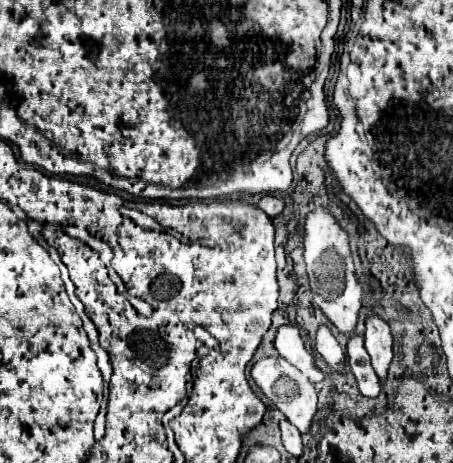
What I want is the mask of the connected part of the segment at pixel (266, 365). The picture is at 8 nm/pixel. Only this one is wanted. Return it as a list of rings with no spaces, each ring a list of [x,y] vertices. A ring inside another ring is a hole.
[[[270,356],[264,360],[258,360],[252,366],[250,376],[254,378],[254,382],[262,388],[262,392],[266,394],[266,398],[270,402],[276,404],[276,408],[304,434],[310,430],[312,418],[318,412],[318,394],[314,390],[314,384],[292,364],[288,364],[284,358],[280,356]]]

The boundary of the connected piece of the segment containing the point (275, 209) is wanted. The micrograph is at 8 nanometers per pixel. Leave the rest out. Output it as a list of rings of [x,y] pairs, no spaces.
[[[266,194],[266,196],[260,198],[258,208],[260,208],[262,212],[266,212],[270,218],[274,218],[274,216],[278,216],[278,214],[284,210],[284,202],[282,202],[282,198],[278,198],[278,196]]]

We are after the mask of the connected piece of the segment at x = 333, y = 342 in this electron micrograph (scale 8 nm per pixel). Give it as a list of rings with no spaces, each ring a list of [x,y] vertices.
[[[326,326],[318,328],[316,350],[332,370],[336,370],[338,374],[346,374],[346,368],[342,366],[346,360],[346,354],[344,354],[342,346],[338,344],[338,340],[334,338],[334,334],[330,332],[330,328],[326,328]]]

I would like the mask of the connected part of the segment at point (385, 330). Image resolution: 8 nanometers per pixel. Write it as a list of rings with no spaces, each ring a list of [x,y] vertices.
[[[370,316],[366,320],[366,350],[372,358],[372,368],[380,378],[380,386],[384,386],[388,376],[388,366],[392,362],[392,334],[390,326],[378,316]]]

